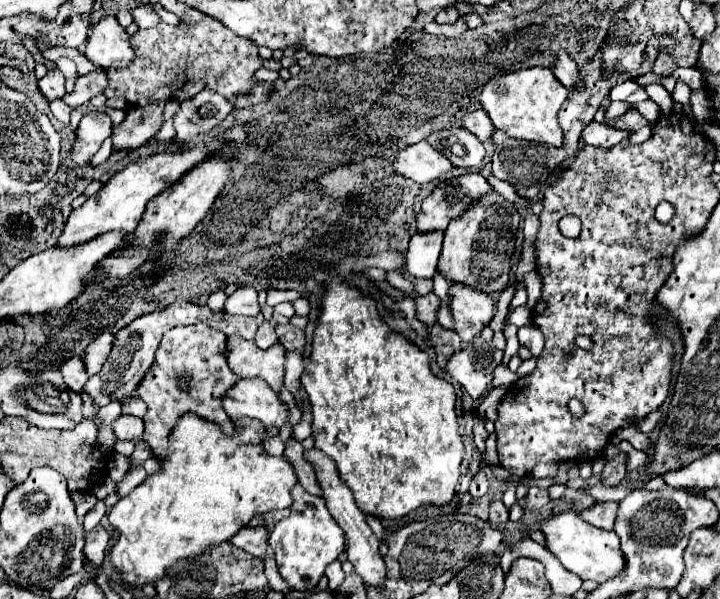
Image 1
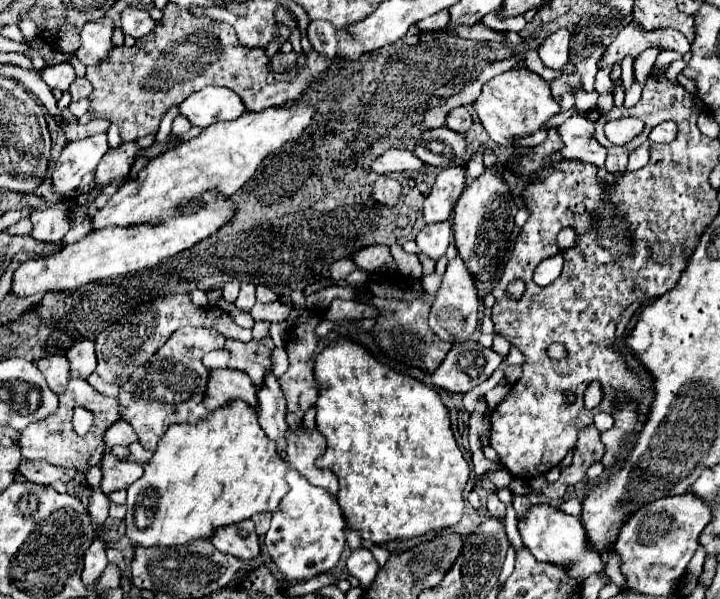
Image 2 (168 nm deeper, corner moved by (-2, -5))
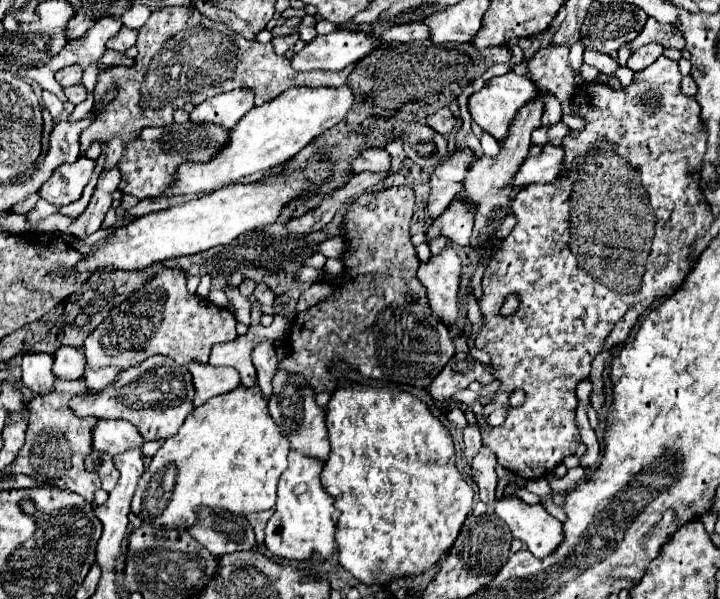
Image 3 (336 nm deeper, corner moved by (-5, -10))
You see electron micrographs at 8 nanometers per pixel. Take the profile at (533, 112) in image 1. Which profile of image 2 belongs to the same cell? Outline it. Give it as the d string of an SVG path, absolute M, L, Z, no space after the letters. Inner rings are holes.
M509 69L507 73L501 73L483 85L483 91L477 97L475 109L483 127L487 129L489 137L495 143L503 147L535 147L547 139L547 121L561 111L561 105L551 97L549 85L537 73L529 69Z

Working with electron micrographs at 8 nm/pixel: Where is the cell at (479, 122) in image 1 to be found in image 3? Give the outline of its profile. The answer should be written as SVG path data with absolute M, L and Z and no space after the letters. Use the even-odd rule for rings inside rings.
M440 108L438 112L434 112L432 116L426 118L426 124L428 124L432 130L440 132L442 136L446 136L446 134L452 132L454 122L456 122L456 120L454 120L454 116L452 116L452 112L450 112L448 108Z

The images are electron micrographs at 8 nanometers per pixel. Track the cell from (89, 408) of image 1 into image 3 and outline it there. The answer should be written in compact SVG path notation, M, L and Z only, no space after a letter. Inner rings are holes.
M60 346L54 352L52 372L60 380L76 380L84 376L84 354L72 346Z

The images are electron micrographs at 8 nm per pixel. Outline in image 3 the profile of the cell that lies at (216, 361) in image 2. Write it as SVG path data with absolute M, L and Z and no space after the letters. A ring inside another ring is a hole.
M162 268L152 280L148 280L140 290L132 292L124 302L112 308L112 312L102 320L102 324L96 326L96 330L86 338L84 342L84 358L86 358L86 370L84 370L84 382L90 390L98 392L104 388L104 384L112 384L114 376L130 368L132 364L138 364L154 354L166 354L172 360L176 360L180 366L187 367L190 362L206 364L210 356L210 348L218 342L230 342L236 338L236 318L226 308L218 308L208 300L202 300L196 294L190 294L186 288L186 276L180 268Z

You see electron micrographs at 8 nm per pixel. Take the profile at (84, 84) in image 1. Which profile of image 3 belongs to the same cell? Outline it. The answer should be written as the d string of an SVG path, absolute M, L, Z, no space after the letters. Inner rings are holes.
M82 84L64 90L64 94L66 94L66 98L68 98L72 104L80 104L80 102L86 100L86 88L84 88Z

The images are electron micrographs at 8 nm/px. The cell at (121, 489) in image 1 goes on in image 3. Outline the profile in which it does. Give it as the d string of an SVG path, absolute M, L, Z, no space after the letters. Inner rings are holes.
M92 450L86 458L84 458L84 466L88 472L94 472L100 476L102 480L102 490L110 492L114 486L116 486L116 468L112 464L112 456L108 452L98 452L98 450Z

